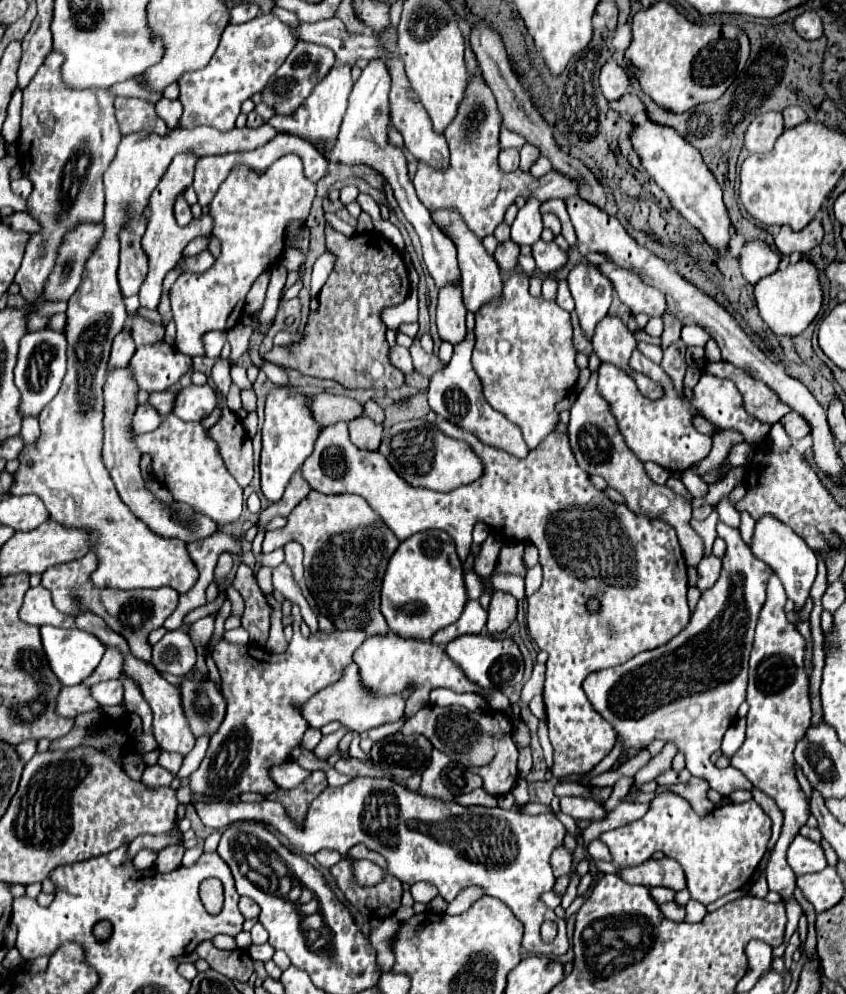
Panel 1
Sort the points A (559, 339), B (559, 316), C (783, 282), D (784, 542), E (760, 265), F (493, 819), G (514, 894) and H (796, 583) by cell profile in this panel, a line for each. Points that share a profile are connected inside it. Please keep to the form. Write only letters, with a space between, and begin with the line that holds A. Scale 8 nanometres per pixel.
A B
C
D H
E
F G

